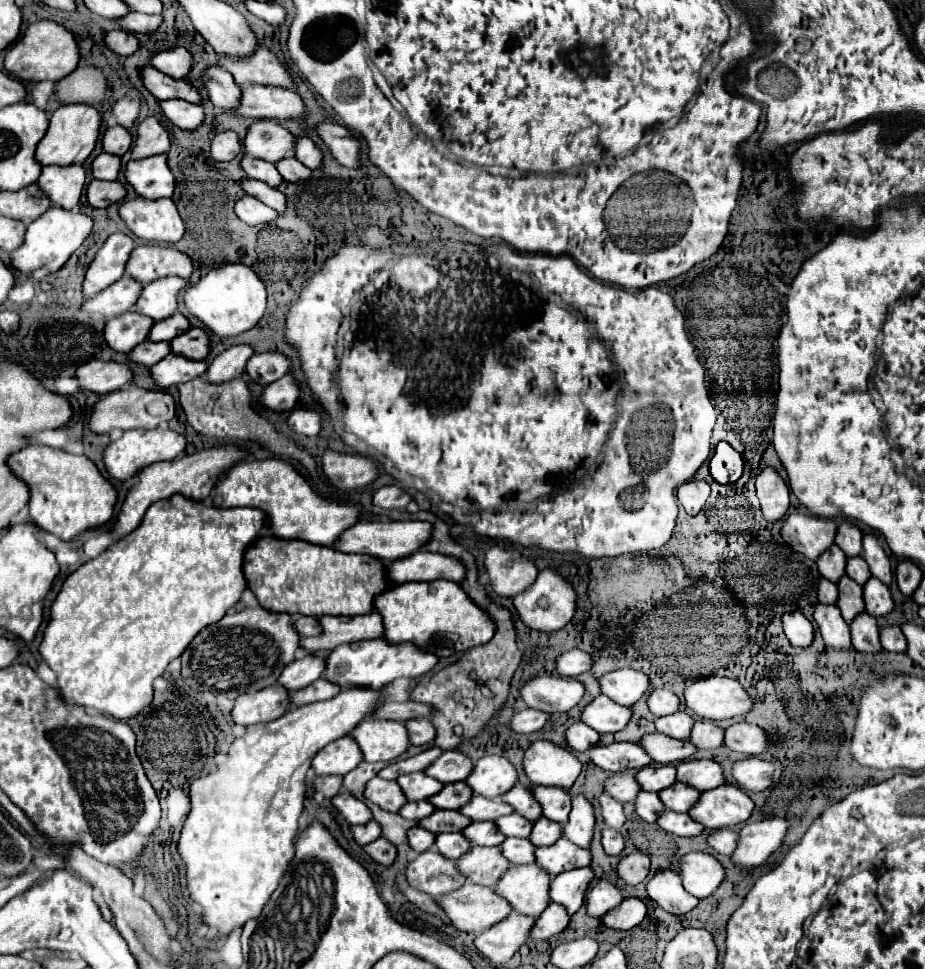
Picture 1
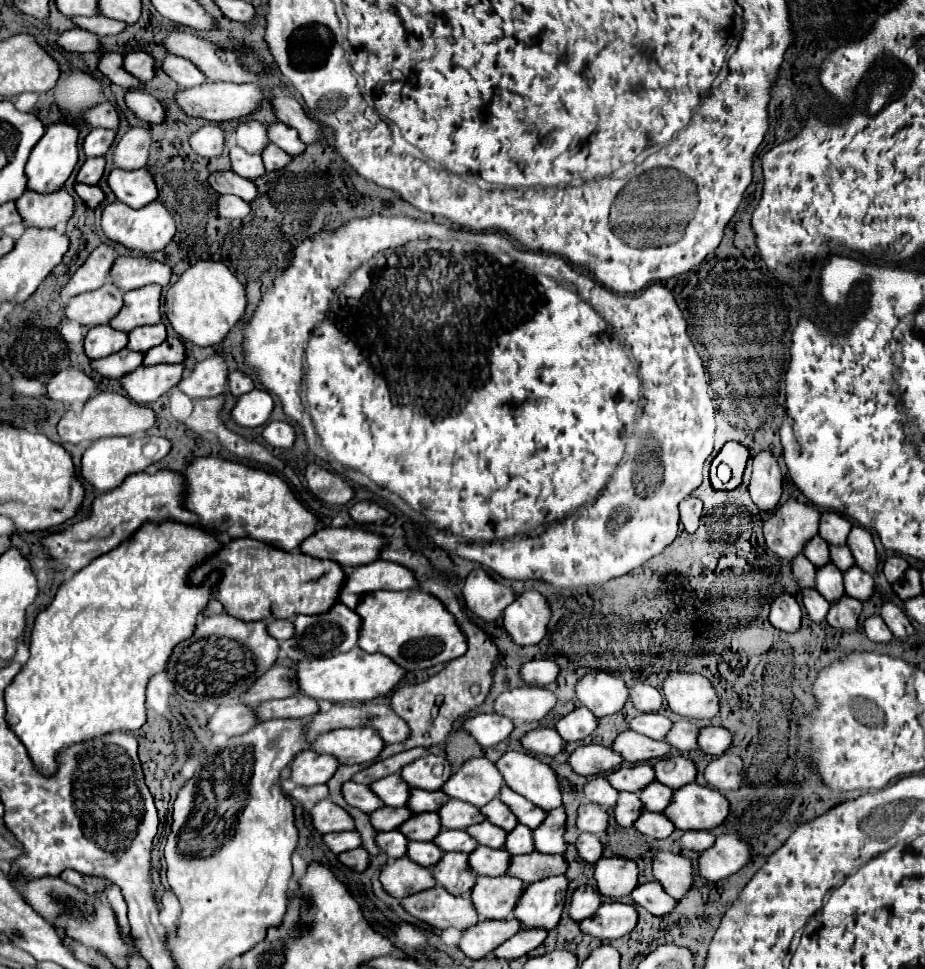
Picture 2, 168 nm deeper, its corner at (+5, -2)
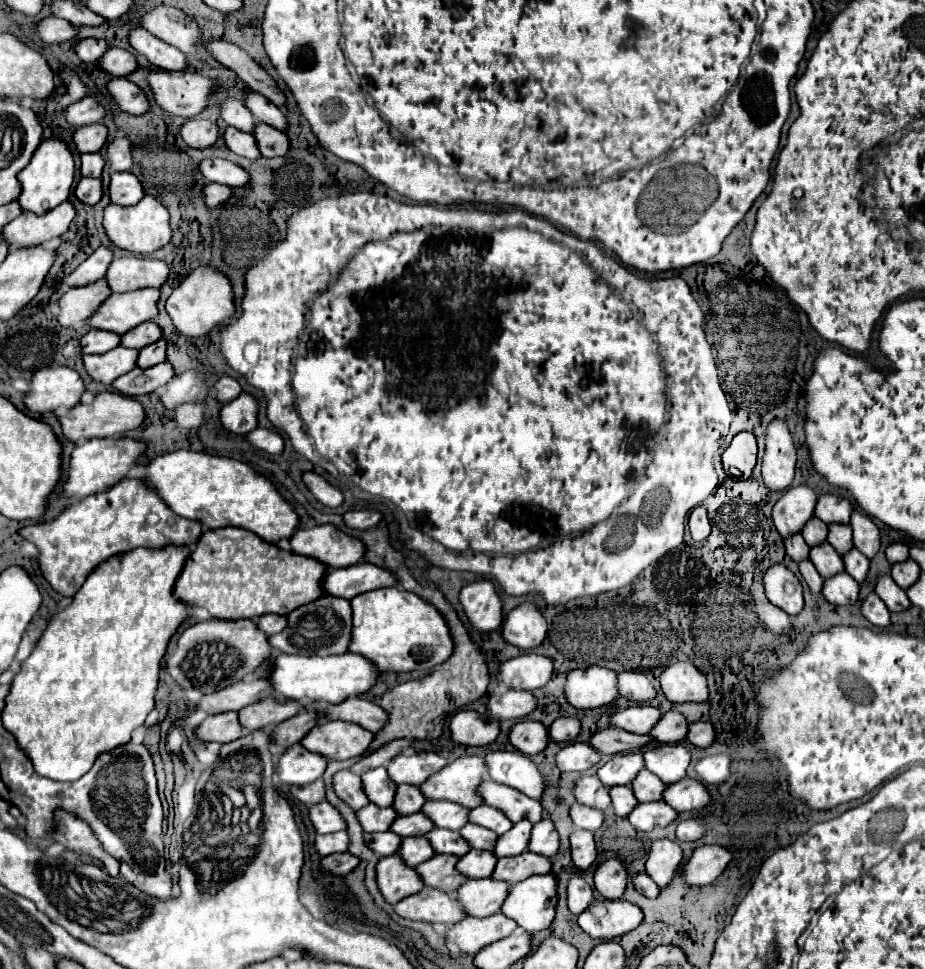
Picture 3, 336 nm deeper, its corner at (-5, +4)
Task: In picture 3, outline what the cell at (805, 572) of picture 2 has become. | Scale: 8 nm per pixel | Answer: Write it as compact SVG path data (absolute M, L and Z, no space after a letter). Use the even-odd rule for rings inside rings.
M794 534L794 536L788 536L784 540L784 546L786 546L786 552L788 556L794 560L794 562L802 562L808 558L808 552L810 552L810 546L802 540L802 534Z

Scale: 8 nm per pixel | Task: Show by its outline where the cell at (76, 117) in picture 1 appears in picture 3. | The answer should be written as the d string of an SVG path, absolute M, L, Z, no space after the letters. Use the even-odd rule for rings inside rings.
M56 138L44 140L36 148L30 164L22 172L18 172L18 182L22 186L22 192L18 196L18 204L24 212L44 216L48 210L56 208L58 204L62 204L68 198L72 180L74 180L74 158L72 158L68 146Z

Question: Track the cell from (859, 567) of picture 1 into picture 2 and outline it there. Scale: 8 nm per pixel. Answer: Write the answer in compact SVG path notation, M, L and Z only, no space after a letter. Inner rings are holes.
M830 546L830 558L832 558L832 564L836 564L836 568L840 572L844 572L856 564L848 546Z

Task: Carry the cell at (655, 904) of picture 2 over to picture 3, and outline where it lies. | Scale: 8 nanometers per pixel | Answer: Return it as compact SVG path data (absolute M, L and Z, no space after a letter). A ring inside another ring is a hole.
M638 872L638 874L634 876L632 884L634 884L634 888L636 888L640 894L644 894L644 896L648 896L648 898L656 898L658 892L660 892L660 888L654 884L654 880L650 880L650 876L646 876L646 872Z

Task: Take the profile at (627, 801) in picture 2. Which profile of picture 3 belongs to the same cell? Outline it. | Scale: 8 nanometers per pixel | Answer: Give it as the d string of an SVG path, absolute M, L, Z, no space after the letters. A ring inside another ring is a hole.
M612 786L610 788L610 798L612 798L614 812L622 818L628 816L634 810L634 806L638 804L638 800L634 798L634 794L628 786Z

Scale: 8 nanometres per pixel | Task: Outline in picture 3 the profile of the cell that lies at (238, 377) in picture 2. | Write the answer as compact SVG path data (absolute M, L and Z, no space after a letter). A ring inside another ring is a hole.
M224 376L224 378L220 378L214 384L214 390L216 390L216 400L222 402L222 404L226 404L226 402L234 400L240 394L240 384L234 378Z

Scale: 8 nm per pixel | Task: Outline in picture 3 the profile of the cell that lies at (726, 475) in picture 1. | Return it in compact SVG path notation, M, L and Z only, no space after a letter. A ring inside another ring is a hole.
M740 432L734 436L732 444L722 454L724 470L730 472L730 468L736 468L742 472L742 480L750 478L752 468L756 464L756 438L752 432Z

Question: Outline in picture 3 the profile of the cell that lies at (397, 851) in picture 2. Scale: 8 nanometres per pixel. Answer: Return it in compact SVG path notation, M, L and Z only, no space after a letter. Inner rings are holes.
M376 832L376 834L366 834L366 844L370 844L372 852L378 856L390 856L398 852L400 846L400 836L394 832Z

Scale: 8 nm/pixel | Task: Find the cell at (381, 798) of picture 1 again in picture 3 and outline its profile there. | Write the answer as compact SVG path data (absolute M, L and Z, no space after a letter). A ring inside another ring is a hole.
M340 770L334 774L332 778L334 784L334 792L340 800L344 800L352 810L360 810L362 806L368 804L368 798L362 790L362 780L352 774L350 770Z

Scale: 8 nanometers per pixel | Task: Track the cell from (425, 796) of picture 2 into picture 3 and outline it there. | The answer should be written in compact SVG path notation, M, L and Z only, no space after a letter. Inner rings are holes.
M402 784L402 786L396 788L396 796L394 796L392 808L398 812L398 816L408 816L408 814L420 812L424 802L426 802L426 798L422 796L422 792L416 786Z

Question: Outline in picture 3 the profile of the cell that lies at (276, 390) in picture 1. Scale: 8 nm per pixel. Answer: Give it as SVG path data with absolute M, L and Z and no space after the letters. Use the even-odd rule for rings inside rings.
M240 394L232 402L224 404L220 410L222 428L238 436L246 436L256 428L258 424L256 416L258 416L258 402L250 394Z

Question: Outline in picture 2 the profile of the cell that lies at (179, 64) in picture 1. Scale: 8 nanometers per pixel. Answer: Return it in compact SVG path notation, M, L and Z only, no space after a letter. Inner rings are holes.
M128 52L128 54L124 54L124 68L130 74L134 74L136 78L140 78L142 82L152 80L156 76L154 58L148 52Z

